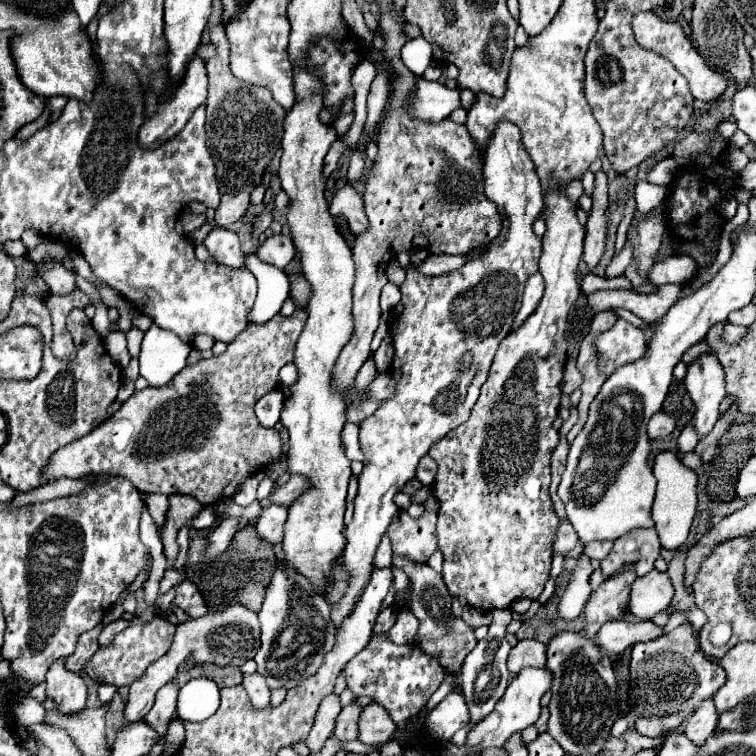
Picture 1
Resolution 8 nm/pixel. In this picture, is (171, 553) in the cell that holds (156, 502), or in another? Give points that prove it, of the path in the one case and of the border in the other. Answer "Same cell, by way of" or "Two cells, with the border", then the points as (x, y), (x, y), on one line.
Two cells, with the border (161, 529), (163, 528), (163, 525), (166, 523), (167, 511), (169, 510), (169, 497)

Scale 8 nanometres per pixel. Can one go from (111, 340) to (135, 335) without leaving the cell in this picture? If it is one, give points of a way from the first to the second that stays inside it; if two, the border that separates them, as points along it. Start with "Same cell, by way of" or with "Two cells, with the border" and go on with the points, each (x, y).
Two cells, with the border (125, 334), (127, 340), (127, 349), (130, 353), (131, 358)

